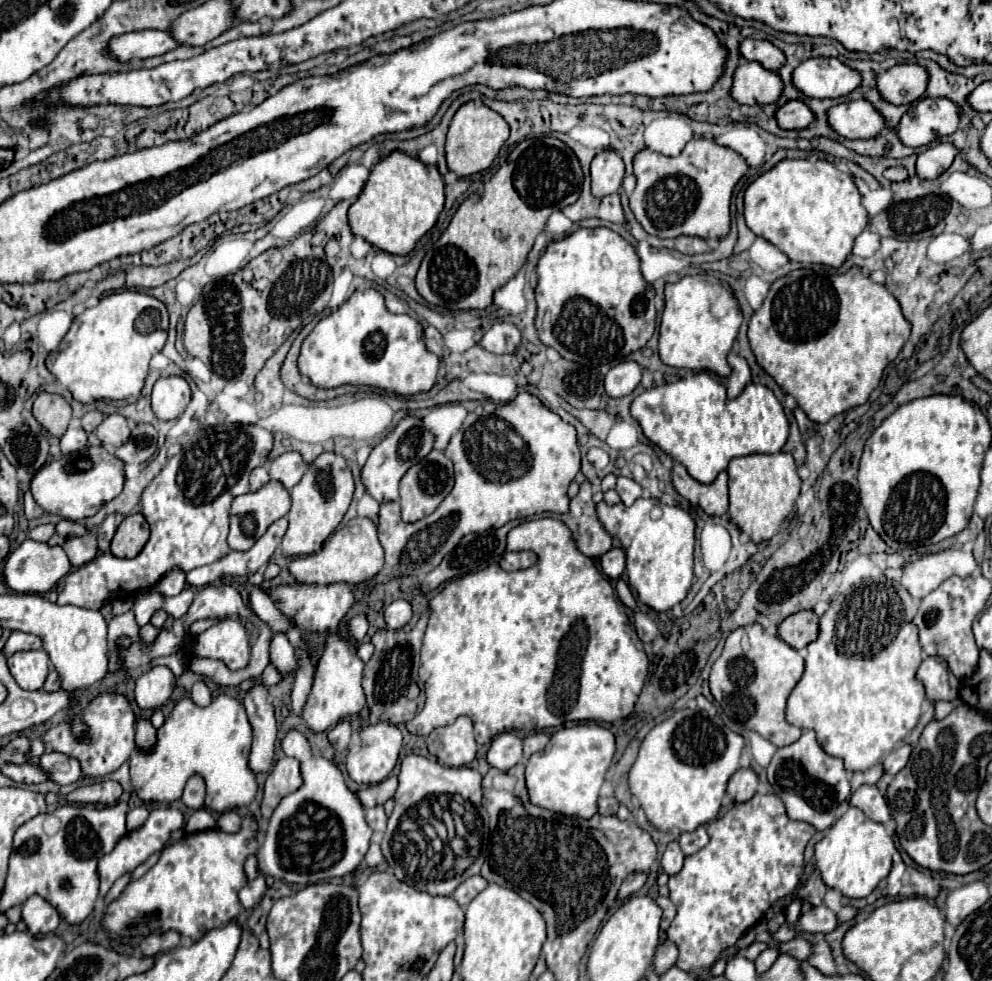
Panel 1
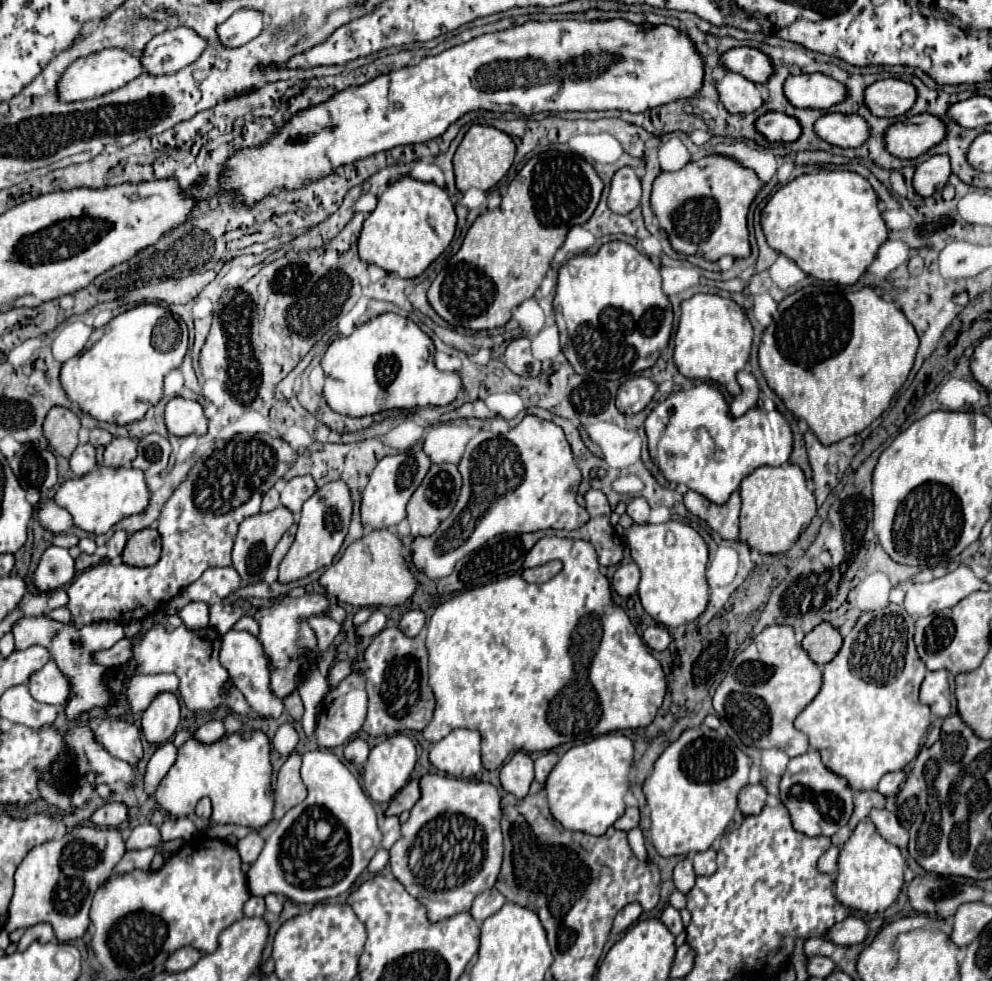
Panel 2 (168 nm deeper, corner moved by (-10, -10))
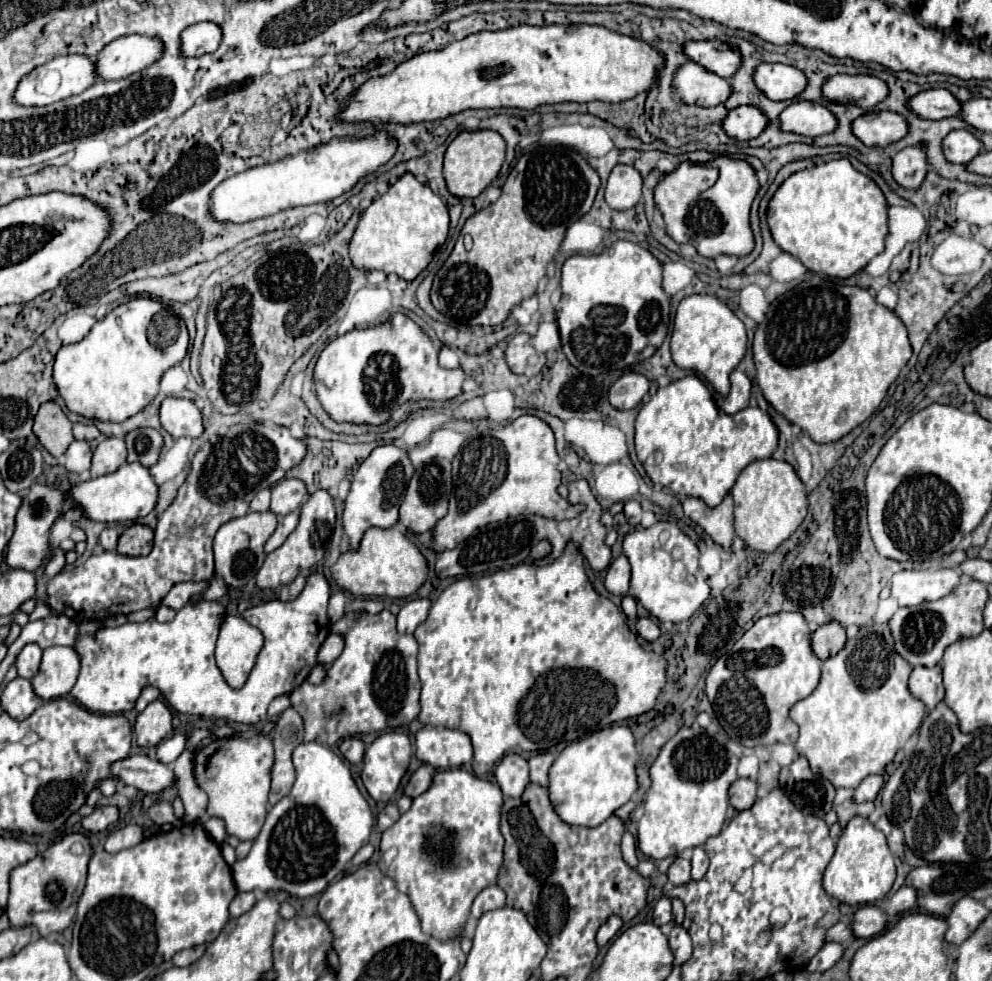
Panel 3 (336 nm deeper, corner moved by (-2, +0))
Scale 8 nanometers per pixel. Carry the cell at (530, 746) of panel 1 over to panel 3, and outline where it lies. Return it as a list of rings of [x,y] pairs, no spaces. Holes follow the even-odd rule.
[[[536,753],[536,755],[532,755],[528,759],[528,763],[530,763],[530,781],[546,787],[548,785],[548,769],[550,769],[552,761],[554,761],[552,753]]]

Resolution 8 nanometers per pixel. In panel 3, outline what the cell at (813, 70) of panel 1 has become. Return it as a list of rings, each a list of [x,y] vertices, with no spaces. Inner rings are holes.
[[[782,63],[758,65],[754,81],[758,89],[762,89],[772,101],[796,99],[808,85],[808,79],[800,69]]]

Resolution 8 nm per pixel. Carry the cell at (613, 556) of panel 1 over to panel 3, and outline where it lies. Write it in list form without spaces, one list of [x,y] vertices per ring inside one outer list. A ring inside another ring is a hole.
[[[620,555],[610,563],[610,567],[606,571],[604,585],[612,595],[626,595],[628,593],[628,587],[630,587],[630,563],[628,563],[626,555]]]

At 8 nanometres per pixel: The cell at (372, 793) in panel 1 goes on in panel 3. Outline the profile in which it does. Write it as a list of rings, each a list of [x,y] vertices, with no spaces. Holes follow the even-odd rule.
[[[430,765],[418,767],[418,769],[410,775],[410,779],[408,779],[408,783],[406,783],[406,787],[404,787],[404,795],[408,795],[410,799],[414,799],[414,797],[418,797],[420,793],[424,793],[424,791],[430,787],[432,775],[434,775],[434,769],[432,769]]]

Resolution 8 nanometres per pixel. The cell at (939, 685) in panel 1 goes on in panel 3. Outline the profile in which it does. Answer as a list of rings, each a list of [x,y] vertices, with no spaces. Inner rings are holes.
[[[914,667],[908,689],[932,711],[944,699],[942,667]]]

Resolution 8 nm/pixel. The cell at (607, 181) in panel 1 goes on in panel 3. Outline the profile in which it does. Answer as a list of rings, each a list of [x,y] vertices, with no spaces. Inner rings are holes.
[[[618,163],[606,183],[606,203],[612,209],[624,211],[642,199],[642,175],[632,165]]]

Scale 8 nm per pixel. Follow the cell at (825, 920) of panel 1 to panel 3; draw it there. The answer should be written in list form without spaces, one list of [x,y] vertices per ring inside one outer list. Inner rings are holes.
[[[866,905],[866,907],[860,907],[856,913],[854,913],[854,919],[852,919],[852,933],[854,937],[864,937],[864,939],[870,939],[874,935],[878,935],[886,925],[886,915],[880,907],[876,905]]]

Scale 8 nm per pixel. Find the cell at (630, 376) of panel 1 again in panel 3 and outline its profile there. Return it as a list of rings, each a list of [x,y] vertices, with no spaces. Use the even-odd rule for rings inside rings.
[[[626,373],[610,387],[610,405],[616,409],[634,409],[648,393],[650,381],[640,373]]]

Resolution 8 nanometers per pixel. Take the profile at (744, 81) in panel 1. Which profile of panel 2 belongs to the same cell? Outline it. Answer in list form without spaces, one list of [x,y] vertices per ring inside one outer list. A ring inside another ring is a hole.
[[[726,73],[722,79],[718,79],[716,91],[722,105],[730,113],[752,113],[764,103],[758,93],[758,85],[736,73]]]

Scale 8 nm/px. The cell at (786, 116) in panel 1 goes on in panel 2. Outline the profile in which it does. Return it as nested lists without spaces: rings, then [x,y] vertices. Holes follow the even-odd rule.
[[[764,113],[756,119],[754,127],[770,143],[790,143],[800,137],[798,121],[784,113]]]

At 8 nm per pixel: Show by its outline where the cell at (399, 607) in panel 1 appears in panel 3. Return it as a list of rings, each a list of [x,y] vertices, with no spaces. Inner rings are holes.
[[[414,599],[402,605],[398,613],[398,633],[414,633],[414,629],[426,619],[428,609],[430,609],[428,599]]]

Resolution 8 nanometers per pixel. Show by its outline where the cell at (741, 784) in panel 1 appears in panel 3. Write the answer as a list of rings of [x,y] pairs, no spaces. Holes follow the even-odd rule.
[[[738,779],[730,787],[730,805],[736,811],[750,809],[756,801],[756,781],[752,779]]]

